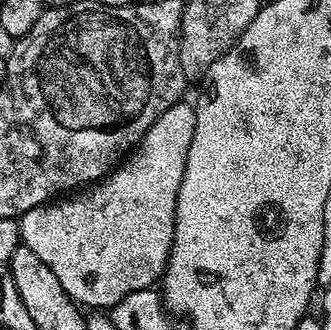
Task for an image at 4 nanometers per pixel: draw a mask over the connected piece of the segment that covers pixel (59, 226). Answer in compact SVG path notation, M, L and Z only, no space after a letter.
M183 100L172 104L172 108L163 110L162 115L152 124L152 128L148 128L148 132L144 135L141 142L125 158L121 159L118 165L97 184L91 185L89 188L79 189L69 196L62 196L57 200L51 200L45 206L32 208L29 212L23 214L21 218L17 219L18 236L21 245L32 248L32 252L36 252L36 256L40 256L40 260L44 260L44 264L48 264L48 268L52 268L52 272L56 275L56 280L60 280L64 292L68 292L68 296L73 302L78 303L79 307L87 308L86 306L94 306L90 308L109 308L120 300L124 300L124 296L132 296L132 292L151 289L161 279L162 275L165 274L168 256L170 255L170 249L174 240L176 200L180 196L180 184L184 180L184 164L188 164L188 148L192 148L192 136L196 132L196 109L191 103L189 106L188 102Z

